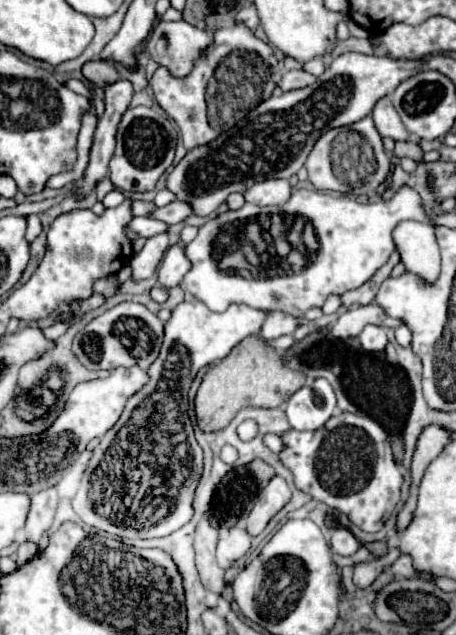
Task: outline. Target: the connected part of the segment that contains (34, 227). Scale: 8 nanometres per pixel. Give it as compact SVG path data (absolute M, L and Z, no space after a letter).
M31 214L27 216L27 242L33 242L41 232L41 222L39 222L39 216Z

